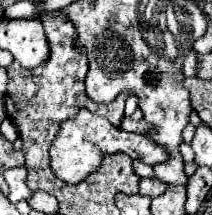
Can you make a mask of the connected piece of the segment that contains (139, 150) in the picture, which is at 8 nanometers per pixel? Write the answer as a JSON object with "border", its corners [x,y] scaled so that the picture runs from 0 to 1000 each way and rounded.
{"border":[[[382,502],[344,549],[316,549],[288,567],[288,595],[231,688],[241,791],[278,837],[325,847],[325,856],[373,856],[410,819],[429,819],[439,800],[467,791],[495,716],[542,716],[542,707],[580,707],[608,735],[665,744],[675,763],[703,763],[703,772],[797,744],[797,698],[778,679],[741,670],[731,651],[665,633],[665,623],[608,623],[571,595],[542,595],[495,549],[429,530],[410,502]]]}

